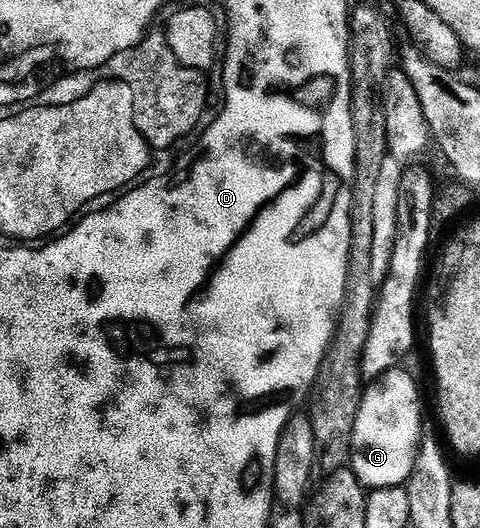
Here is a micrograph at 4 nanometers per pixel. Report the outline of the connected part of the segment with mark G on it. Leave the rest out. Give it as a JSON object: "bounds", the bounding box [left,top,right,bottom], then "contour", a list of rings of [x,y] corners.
{"bounds":[350,366,423,490],"contour":[[[399,366],[373,381],[361,395],[350,463],[364,488],[371,490],[405,485],[413,470],[423,430],[420,392],[410,373]]]}

